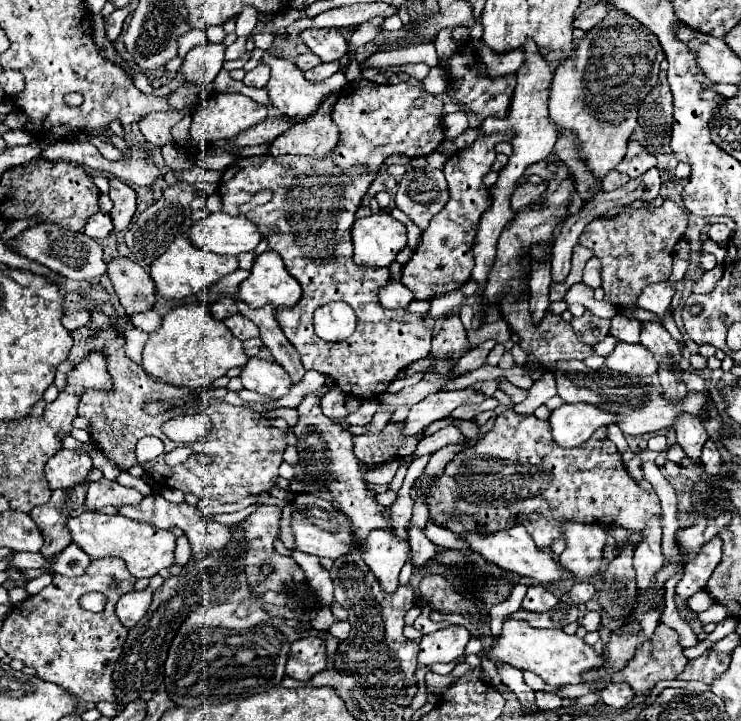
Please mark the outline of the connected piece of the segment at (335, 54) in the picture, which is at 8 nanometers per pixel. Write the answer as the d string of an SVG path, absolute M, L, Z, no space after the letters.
M305 29L299 39L323 61L339 61L347 55L347 41L337 29Z

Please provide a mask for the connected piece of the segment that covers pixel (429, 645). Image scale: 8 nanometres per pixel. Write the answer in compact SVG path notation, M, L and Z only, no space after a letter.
M451 625L429 635L423 635L419 641L419 665L433 663L451 663L459 659L465 651L471 633L465 627Z

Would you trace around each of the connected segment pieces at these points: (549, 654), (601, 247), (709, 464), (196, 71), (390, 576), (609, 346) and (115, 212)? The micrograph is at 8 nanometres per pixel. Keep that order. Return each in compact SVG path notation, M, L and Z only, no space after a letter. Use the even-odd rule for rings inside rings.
M505 619L501 635L491 639L493 645L483 649L479 653L479 659L487 657L493 663L499 661L499 663L513 665L517 669L529 669L537 673L551 691L567 683L581 683L581 673L603 665L603 657L597 655L593 647L589 647L577 635L567 635L561 629L535 629L521 619Z
M665 199L659 207L631 207L625 205L623 211L615 217L599 217L585 227L585 231L579 237L579 243L593 251L595 257L601 259L601 279L603 279L603 291L609 297L609 301L621 309L637 309L637 297L643 287L657 281L667 281L671 277L671 263L673 263L673 247L683 237L687 227L689 213L679 207L675 201Z
M707 439L707 443L703 445L703 451L701 451L701 463L707 467L709 479L711 479L713 475L721 475L721 469L719 469L721 455L719 455L719 449L717 449L717 445L715 445L713 439Z
M205 41L187 53L179 71L187 77L187 83L209 85L223 67L223 55L225 43Z
M373 529L365 541L365 563L377 575L387 593L393 593L399 585L397 577L407 561L407 551L409 543L401 541L389 529Z
M607 335L601 343L597 343L593 349L595 349L595 353L597 355L603 355L603 357L607 357L613 349L615 349L615 343L619 343L619 339L617 337L613 337L613 335Z
M109 179L109 197L113 201L113 209L111 209L111 219L113 219L113 231L119 233L123 229L127 229L127 225L131 223L133 215L135 215L135 191L127 185L121 183L119 179Z

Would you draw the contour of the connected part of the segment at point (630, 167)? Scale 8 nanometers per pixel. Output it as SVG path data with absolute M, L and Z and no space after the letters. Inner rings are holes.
M629 143L627 155L623 157L623 161L615 169L629 175L629 177L639 177L641 173L649 171L655 165L657 165L657 159L651 153L647 153L639 143Z

